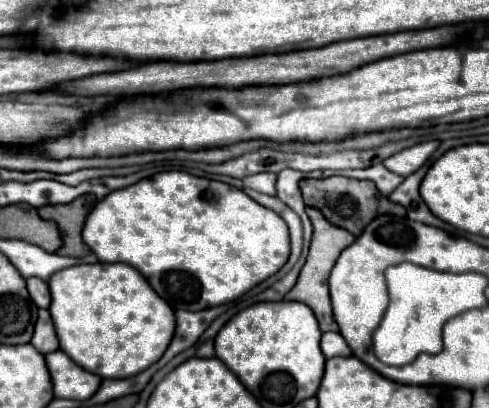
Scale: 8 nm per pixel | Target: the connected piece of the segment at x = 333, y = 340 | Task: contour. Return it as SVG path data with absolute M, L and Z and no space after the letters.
M326 332L322 334L322 342L320 348L324 352L326 358L334 358L334 356L352 356L348 344L344 342L344 338L338 332Z

